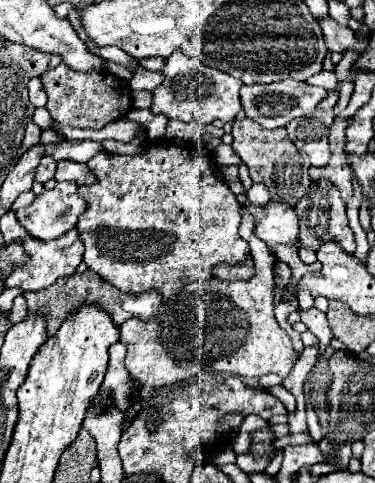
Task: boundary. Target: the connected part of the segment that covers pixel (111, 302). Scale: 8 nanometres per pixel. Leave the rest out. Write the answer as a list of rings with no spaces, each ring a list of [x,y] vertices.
[[[86,271],[86,273],[74,273],[70,275],[70,279],[58,279],[52,287],[44,289],[44,291],[34,291],[34,293],[24,293],[26,301],[28,301],[28,315],[32,315],[34,311],[42,311],[48,313],[48,337],[56,335],[58,327],[64,321],[64,315],[74,313],[82,303],[96,303],[100,307],[104,307],[116,325],[124,323],[130,317],[140,317],[144,321],[148,321],[156,309],[158,309],[158,301],[162,299],[158,291],[150,291],[144,295],[132,295],[132,293],[122,293],[118,287],[112,287],[108,281],[100,279],[100,275],[96,275],[94,271]]]

